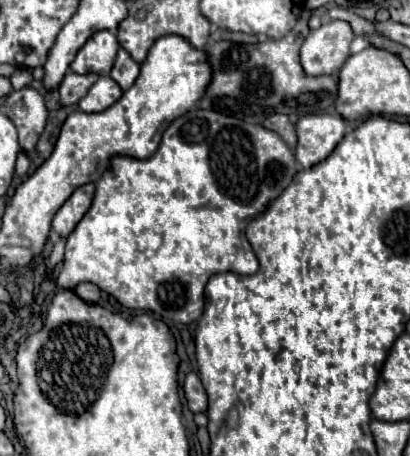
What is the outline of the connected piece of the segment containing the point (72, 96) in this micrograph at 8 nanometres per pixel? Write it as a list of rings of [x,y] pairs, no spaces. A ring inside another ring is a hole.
[[[68,71],[66,77],[60,83],[60,105],[68,107],[68,105],[76,105],[86,93],[88,89],[94,85],[94,81],[98,79],[96,73],[88,73],[88,75],[78,75],[74,71]]]

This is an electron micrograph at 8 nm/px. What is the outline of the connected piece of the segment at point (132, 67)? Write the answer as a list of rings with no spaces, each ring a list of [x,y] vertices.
[[[120,49],[118,57],[116,57],[116,63],[110,71],[110,77],[114,81],[118,81],[118,85],[126,91],[134,85],[138,75],[140,75],[140,65],[130,57],[130,53],[126,49]]]

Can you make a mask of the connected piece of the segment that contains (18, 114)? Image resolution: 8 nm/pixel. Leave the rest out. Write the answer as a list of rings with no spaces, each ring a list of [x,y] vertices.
[[[24,87],[20,91],[12,91],[6,97],[2,111],[18,129],[20,149],[26,155],[32,155],[36,151],[36,143],[44,131],[48,117],[44,97],[36,89]]]

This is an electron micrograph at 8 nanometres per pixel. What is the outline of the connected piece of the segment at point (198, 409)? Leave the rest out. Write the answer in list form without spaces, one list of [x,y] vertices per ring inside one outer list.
[[[188,373],[184,381],[184,395],[192,413],[204,413],[208,409],[208,395],[196,373]]]

